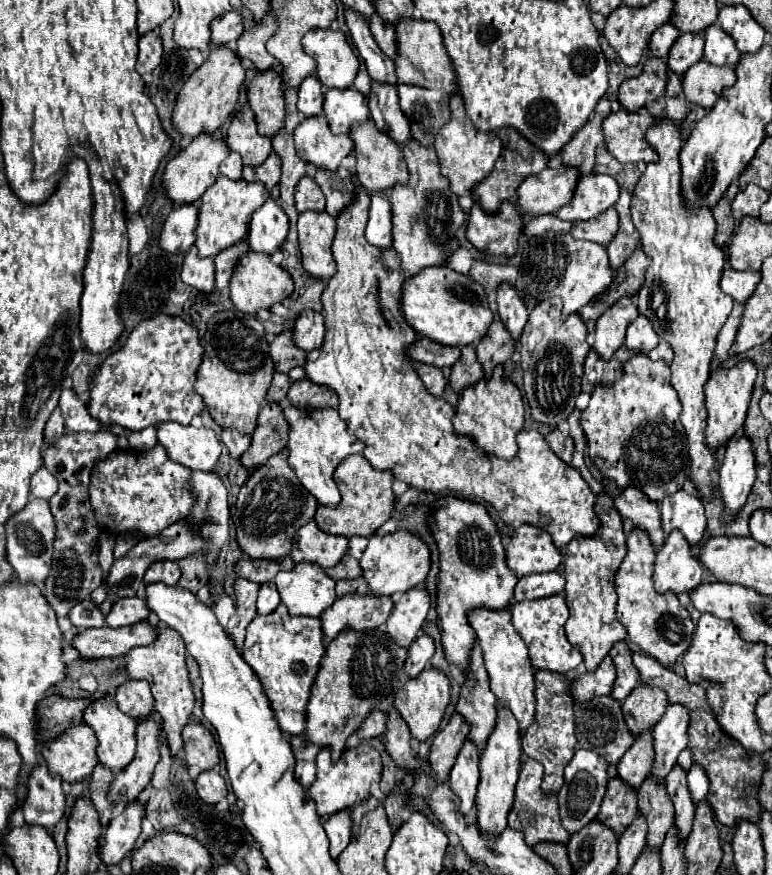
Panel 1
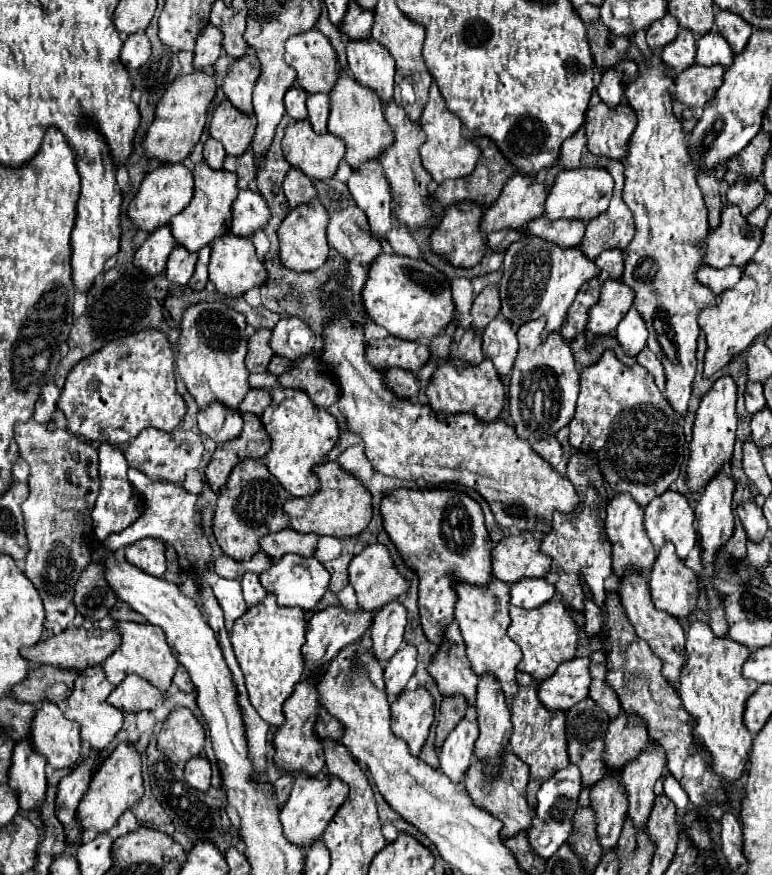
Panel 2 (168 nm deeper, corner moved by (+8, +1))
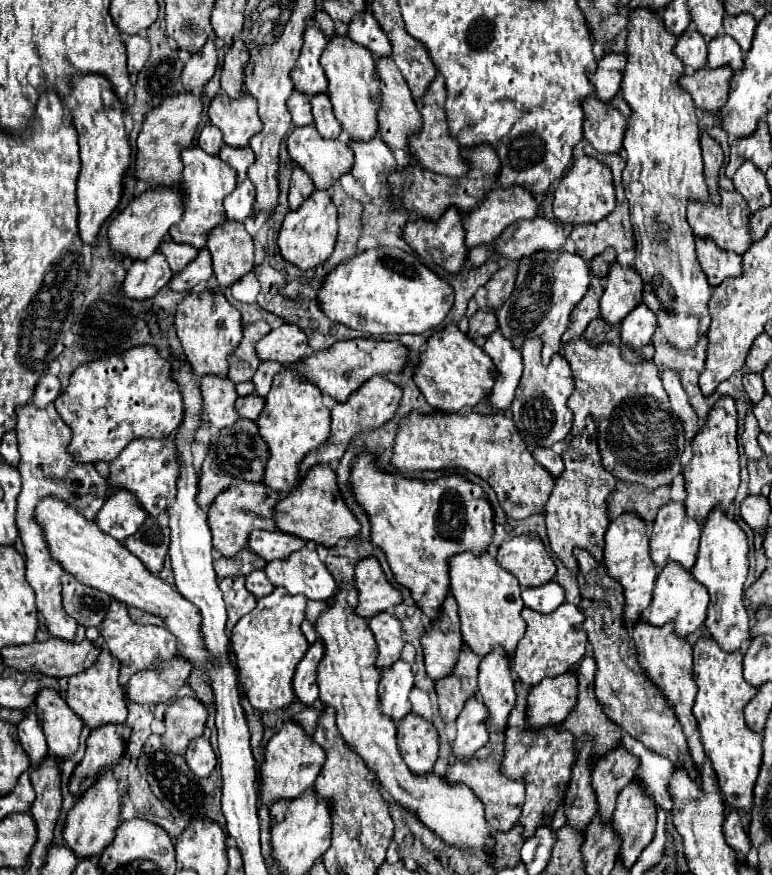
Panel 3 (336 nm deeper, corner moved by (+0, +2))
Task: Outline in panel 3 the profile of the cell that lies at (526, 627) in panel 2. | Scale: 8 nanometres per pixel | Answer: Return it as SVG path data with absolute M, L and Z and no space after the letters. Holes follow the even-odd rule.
M563 603L549 615L543 615L525 607L521 611L521 617L527 623L527 631L517 645L517 651L513 657L513 671L519 675L523 683L533 687L545 677L563 675L583 659L585 647L587 647L587 633L581 625L585 623L585 615L575 605Z

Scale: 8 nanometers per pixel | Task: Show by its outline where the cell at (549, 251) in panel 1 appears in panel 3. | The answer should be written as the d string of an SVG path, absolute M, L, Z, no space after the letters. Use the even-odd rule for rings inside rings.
M561 249L555 253L537 251L529 257L521 257L515 289L497 315L501 333L511 339L517 349L521 349L525 339L539 335L543 341L543 361L549 363L551 355L561 349L561 335L569 327L571 311L583 299L589 285L591 267L577 253Z

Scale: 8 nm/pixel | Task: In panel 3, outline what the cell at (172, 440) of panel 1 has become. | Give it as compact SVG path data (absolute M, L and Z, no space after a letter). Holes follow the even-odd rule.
M173 437L133 439L133 443L129 443L129 447L125 447L125 451L121 451L117 459L113 459L107 483L109 487L115 487L115 489L123 487L133 491L133 495L137 495L137 499L141 501L141 505L149 515L159 515L163 509L167 509L167 505L177 495L179 475L181 475L181 465L177 459L177 445Z

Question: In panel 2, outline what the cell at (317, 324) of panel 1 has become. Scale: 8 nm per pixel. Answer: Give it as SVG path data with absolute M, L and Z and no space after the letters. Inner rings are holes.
M281 318L281 320L275 324L275 328L273 328L273 332L271 332L269 346L271 346L271 350L273 350L277 356L283 356L283 358L287 358L287 360L297 360L299 356L303 356L303 354L297 354L297 352L287 344L287 336L289 336L289 332L295 330L295 328L307 328L307 326L305 326L299 318Z

